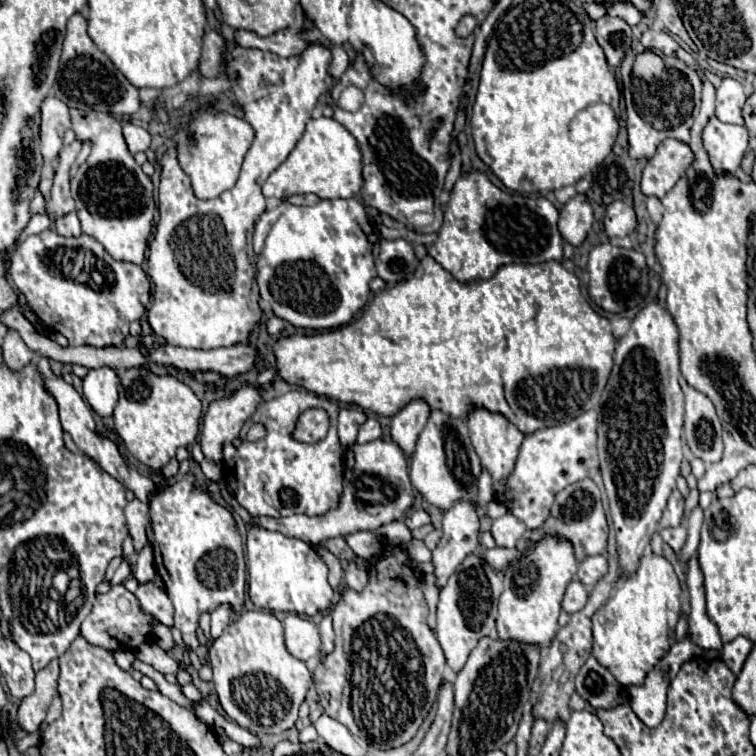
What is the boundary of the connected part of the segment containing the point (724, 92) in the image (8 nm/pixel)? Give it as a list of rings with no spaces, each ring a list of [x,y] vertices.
[[[723,78],[721,86],[717,88],[717,118],[729,124],[743,124],[741,110],[745,100],[747,96],[741,82],[733,78]]]

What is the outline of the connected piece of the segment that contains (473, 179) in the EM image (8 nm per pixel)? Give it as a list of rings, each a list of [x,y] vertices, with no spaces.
[[[471,170],[469,176],[459,178],[451,192],[451,202],[445,210],[445,222],[439,230],[437,242],[427,248],[427,256],[449,270],[459,282],[487,280],[505,264],[539,264],[549,260],[563,260],[563,238],[557,230],[559,212],[547,198],[523,198],[519,192],[503,192],[483,172]]]

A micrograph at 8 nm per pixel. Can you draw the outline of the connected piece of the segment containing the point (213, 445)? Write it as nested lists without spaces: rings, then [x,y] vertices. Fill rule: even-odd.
[[[243,384],[231,396],[213,400],[203,418],[203,430],[201,430],[203,454],[221,464],[223,444],[239,436],[239,430],[243,428],[245,420],[255,414],[257,404],[261,400],[263,400],[263,390],[253,384]]]

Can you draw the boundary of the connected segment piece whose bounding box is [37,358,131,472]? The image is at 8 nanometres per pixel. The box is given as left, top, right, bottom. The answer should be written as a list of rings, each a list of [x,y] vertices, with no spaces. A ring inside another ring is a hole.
[[[47,358],[37,360],[37,364],[39,364],[39,372],[43,372],[43,376],[45,376],[45,380],[47,380],[47,388],[51,388],[51,394],[55,396],[55,400],[57,400],[57,404],[59,404],[59,416],[61,416],[63,430],[67,430],[67,432],[71,434],[71,438],[73,438],[73,442],[77,444],[77,448],[79,448],[83,454],[87,454],[89,458],[93,458],[93,460],[95,460],[103,470],[107,470],[107,472],[109,472],[109,470],[131,470],[131,468],[127,466],[127,462],[123,460],[123,456],[119,454],[115,442],[111,442],[109,438],[105,438],[103,434],[97,432],[97,424],[95,424],[93,410],[91,410],[89,404],[79,396],[79,392],[77,392],[71,384],[67,384],[63,378],[59,378],[59,376],[55,376],[55,374],[51,372]]]

